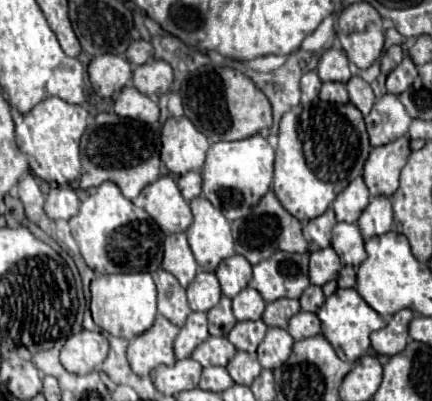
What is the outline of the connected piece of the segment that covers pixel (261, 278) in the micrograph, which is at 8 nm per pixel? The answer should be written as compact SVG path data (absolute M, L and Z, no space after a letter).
M279 250L269 260L253 266L253 278L249 286L259 290L265 302L279 298L299 298L309 286L307 264L309 252L291 254Z

